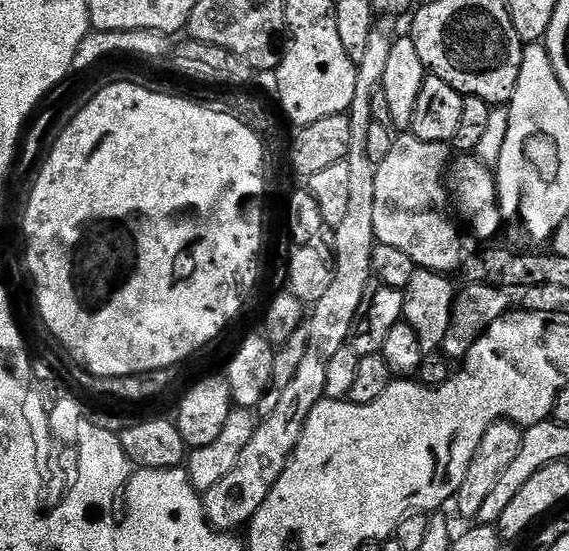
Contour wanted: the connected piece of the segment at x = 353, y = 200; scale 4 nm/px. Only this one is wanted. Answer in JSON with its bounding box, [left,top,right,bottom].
[202,23,393,534]

